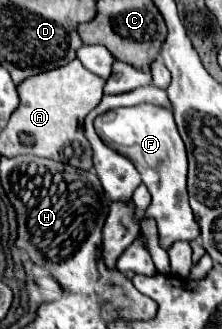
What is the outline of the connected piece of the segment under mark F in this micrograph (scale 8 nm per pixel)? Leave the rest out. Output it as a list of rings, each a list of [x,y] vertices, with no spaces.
[[[147,102],[131,108],[115,108],[95,118],[95,130],[111,150],[133,162],[143,184],[149,188],[151,204],[145,216],[157,220],[161,246],[167,250],[175,240],[195,240],[199,236],[199,224],[187,200],[187,152],[177,132],[173,112]]]

